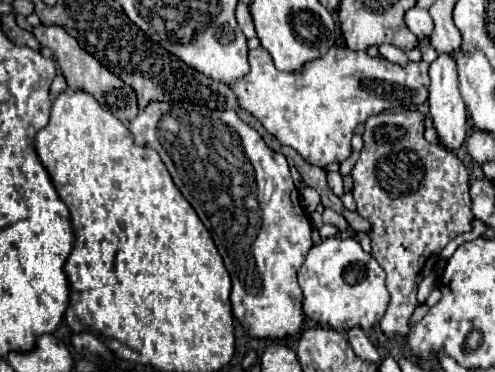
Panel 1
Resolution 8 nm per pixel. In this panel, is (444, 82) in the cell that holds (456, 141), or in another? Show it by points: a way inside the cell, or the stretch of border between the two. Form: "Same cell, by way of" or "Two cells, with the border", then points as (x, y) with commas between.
Same cell, by way of (457, 141), (459, 134), (441, 108), (442, 94)

